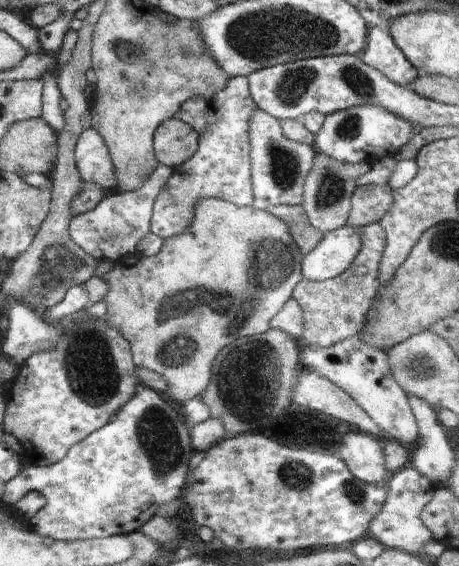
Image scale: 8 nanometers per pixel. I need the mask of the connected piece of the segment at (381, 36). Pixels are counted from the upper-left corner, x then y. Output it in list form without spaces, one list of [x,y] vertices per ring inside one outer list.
[[[369,28],[366,46],[359,56],[363,63],[382,71],[392,82],[402,86],[410,85],[419,75],[418,69],[396,46],[387,29]]]

